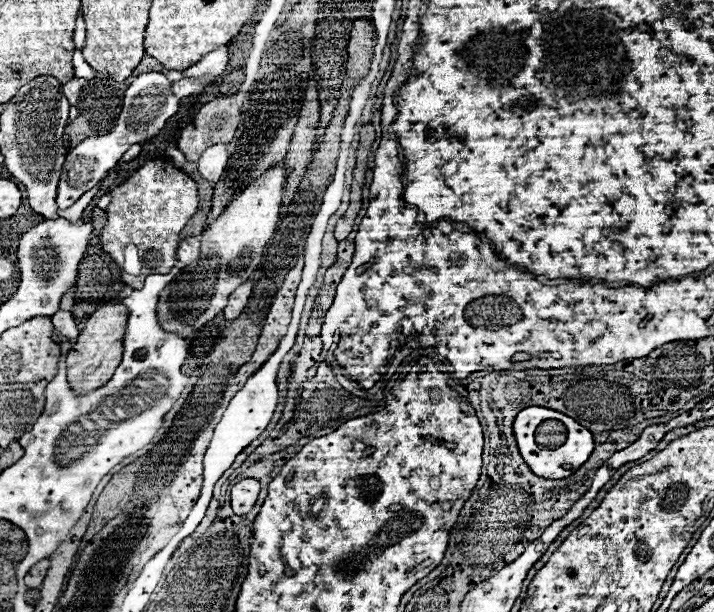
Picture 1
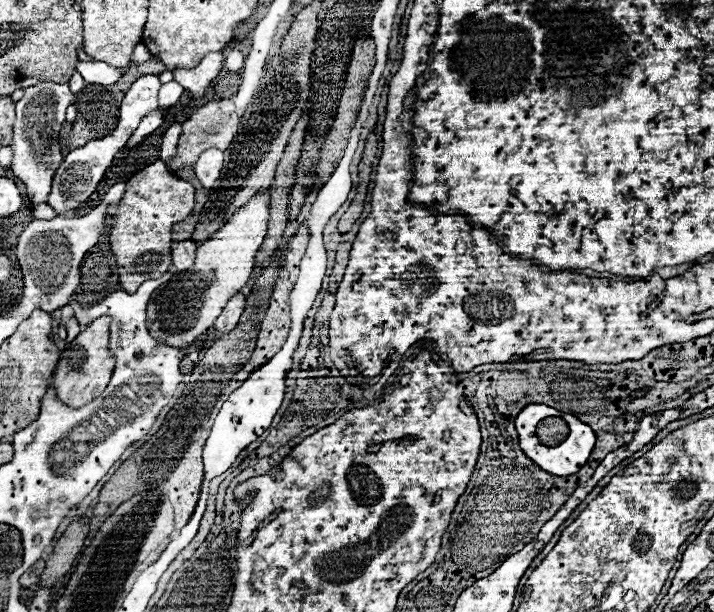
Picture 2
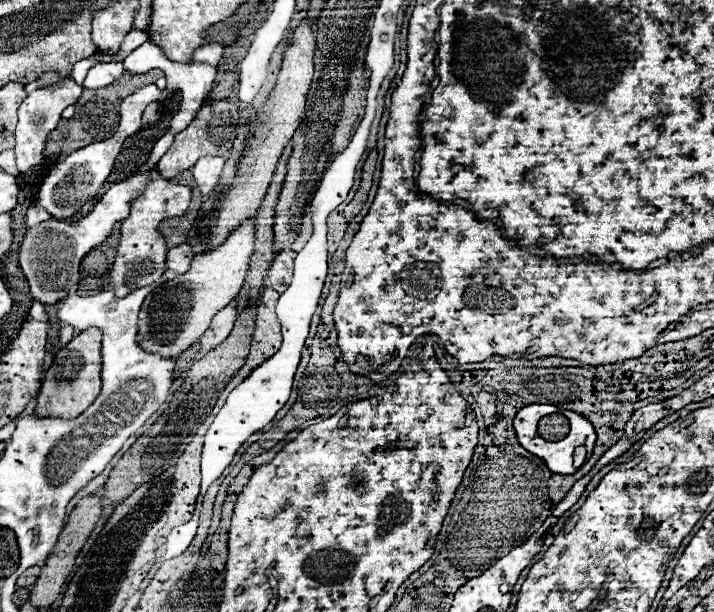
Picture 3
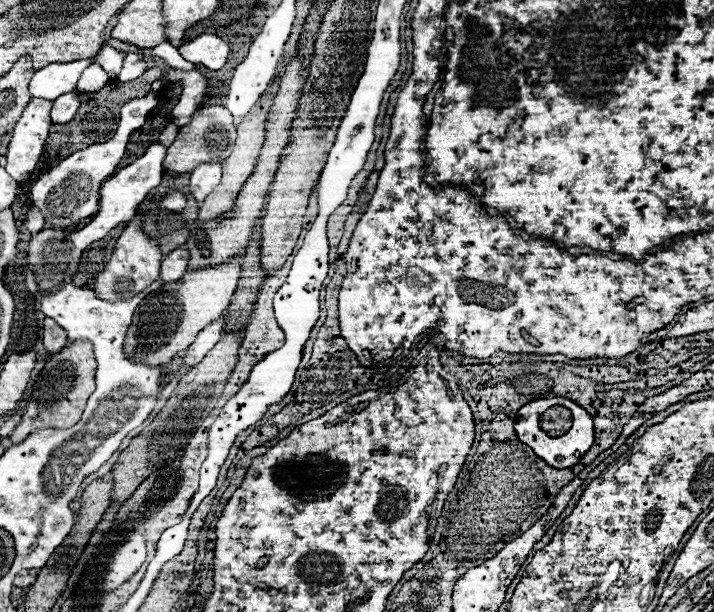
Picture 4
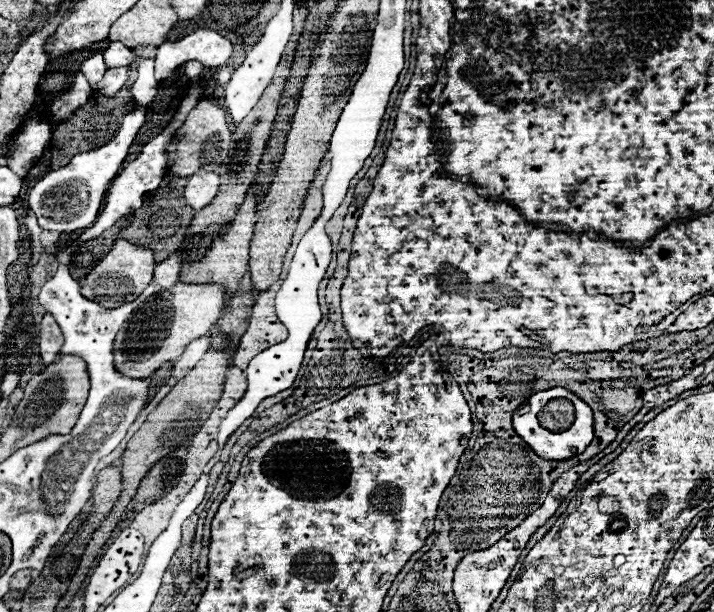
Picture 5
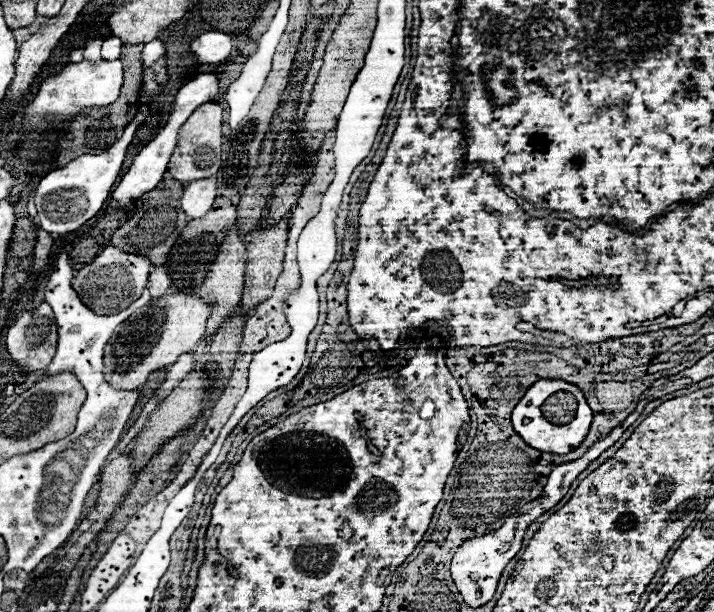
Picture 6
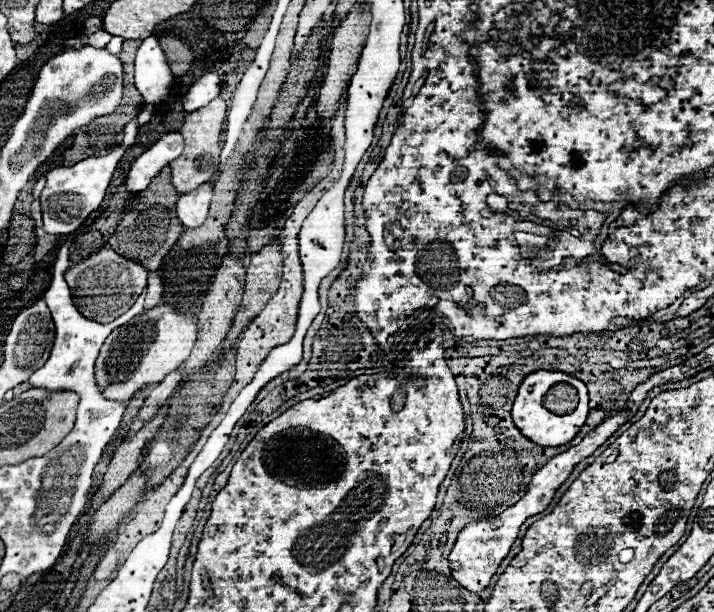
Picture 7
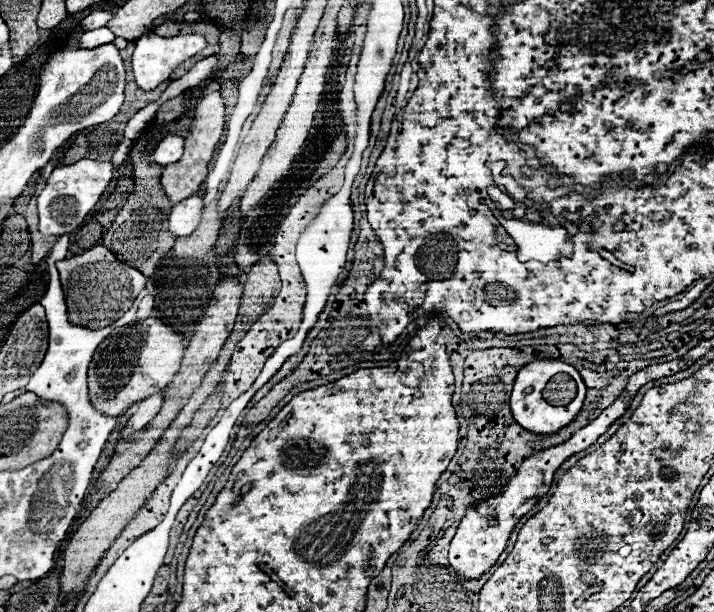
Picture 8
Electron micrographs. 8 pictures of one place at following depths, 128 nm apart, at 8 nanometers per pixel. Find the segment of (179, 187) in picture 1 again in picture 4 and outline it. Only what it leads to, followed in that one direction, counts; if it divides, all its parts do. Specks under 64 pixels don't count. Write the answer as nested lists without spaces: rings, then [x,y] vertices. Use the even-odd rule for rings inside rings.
[[[170,192],[166,198],[162,198],[160,202],[160,208],[166,208],[166,210],[172,210],[172,212],[182,212],[186,206],[186,198],[182,192]],[[136,216],[136,218],[132,218],[132,222],[124,228],[122,236],[118,238],[116,248],[112,252],[112,258],[108,260],[104,270],[100,270],[96,274],[92,290],[98,294],[98,298],[108,300],[108,302],[130,300],[132,296],[146,290],[158,278],[160,262],[162,262],[162,254],[158,250],[158,244],[154,240],[146,238],[146,234],[142,234],[140,218]]]

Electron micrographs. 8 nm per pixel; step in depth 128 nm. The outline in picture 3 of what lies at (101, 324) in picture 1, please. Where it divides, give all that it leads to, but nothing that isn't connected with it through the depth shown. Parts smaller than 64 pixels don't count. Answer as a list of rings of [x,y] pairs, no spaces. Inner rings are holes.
[[[86,330],[78,336],[72,338],[56,356],[52,366],[46,370],[42,378],[40,392],[36,396],[36,408],[34,414],[38,418],[62,418],[62,420],[72,420],[80,416],[98,396],[98,390],[102,386],[100,380],[100,340],[102,332],[100,330]]]

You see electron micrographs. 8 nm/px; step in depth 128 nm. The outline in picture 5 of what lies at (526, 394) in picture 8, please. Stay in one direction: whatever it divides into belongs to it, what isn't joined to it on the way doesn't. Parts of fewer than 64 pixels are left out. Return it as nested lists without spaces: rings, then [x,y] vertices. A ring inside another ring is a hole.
[[[554,386],[554,388],[548,388],[548,390],[534,392],[534,394],[528,398],[528,406],[514,410],[512,418],[514,418],[514,430],[518,432],[518,436],[524,438],[524,440],[528,442],[528,446],[530,446],[538,456],[550,458],[550,460],[566,460],[566,458],[572,458],[574,454],[580,454],[582,450],[586,450],[586,446],[588,446],[588,444],[592,442],[592,438],[594,438],[592,408],[590,408],[584,400],[580,400],[574,392],[564,390],[562,386]],[[554,398],[568,398],[568,400],[572,400],[572,404],[576,406],[576,420],[574,420],[574,424],[572,424],[568,430],[564,430],[564,432],[550,432],[550,430],[542,428],[542,426],[538,424],[538,418],[536,418],[536,414],[546,406],[546,402],[550,402],[550,400],[554,400]]]

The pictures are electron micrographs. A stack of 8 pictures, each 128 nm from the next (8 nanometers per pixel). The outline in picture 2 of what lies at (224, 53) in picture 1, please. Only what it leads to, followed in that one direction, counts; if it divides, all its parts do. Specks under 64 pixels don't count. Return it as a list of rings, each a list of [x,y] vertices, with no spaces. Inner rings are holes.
[[[210,52],[196,68],[174,68],[174,82],[184,86],[184,90],[188,90],[192,98],[202,98],[206,94],[206,88],[220,74],[222,62],[222,52]]]

